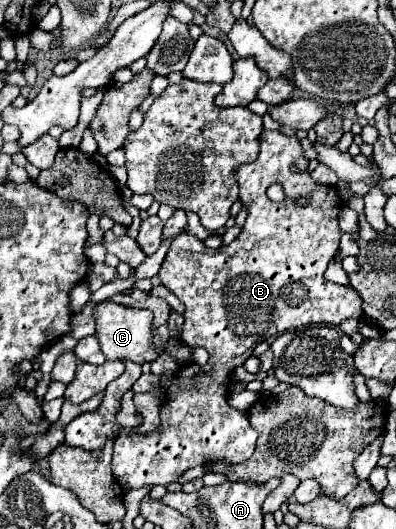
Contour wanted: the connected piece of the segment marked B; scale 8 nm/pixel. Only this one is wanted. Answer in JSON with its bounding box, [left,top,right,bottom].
[113,130,363,488]

